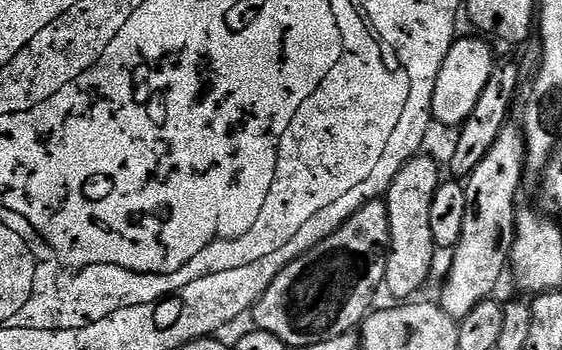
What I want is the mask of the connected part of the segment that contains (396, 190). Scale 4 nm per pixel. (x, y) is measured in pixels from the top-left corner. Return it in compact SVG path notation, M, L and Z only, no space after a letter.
M422 153L411 159L397 173L397 177L385 192L385 202L389 209L389 229L391 230L391 251L387 255L387 268L383 287L392 295L392 300L407 301L427 283L431 266L435 263L437 248L433 241L433 228L429 225L429 208L441 182L441 167Z

